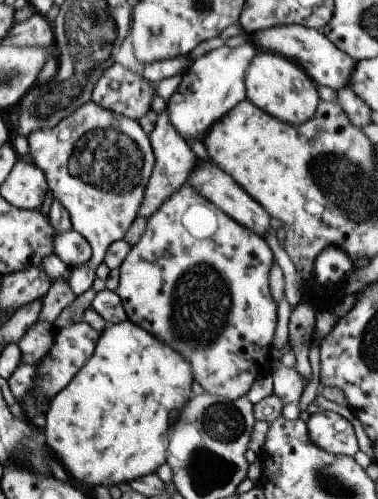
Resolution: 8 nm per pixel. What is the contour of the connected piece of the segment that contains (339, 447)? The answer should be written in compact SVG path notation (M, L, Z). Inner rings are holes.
M322 410L310 414L305 425L312 444L327 453L352 456L358 450L350 422L337 413Z

